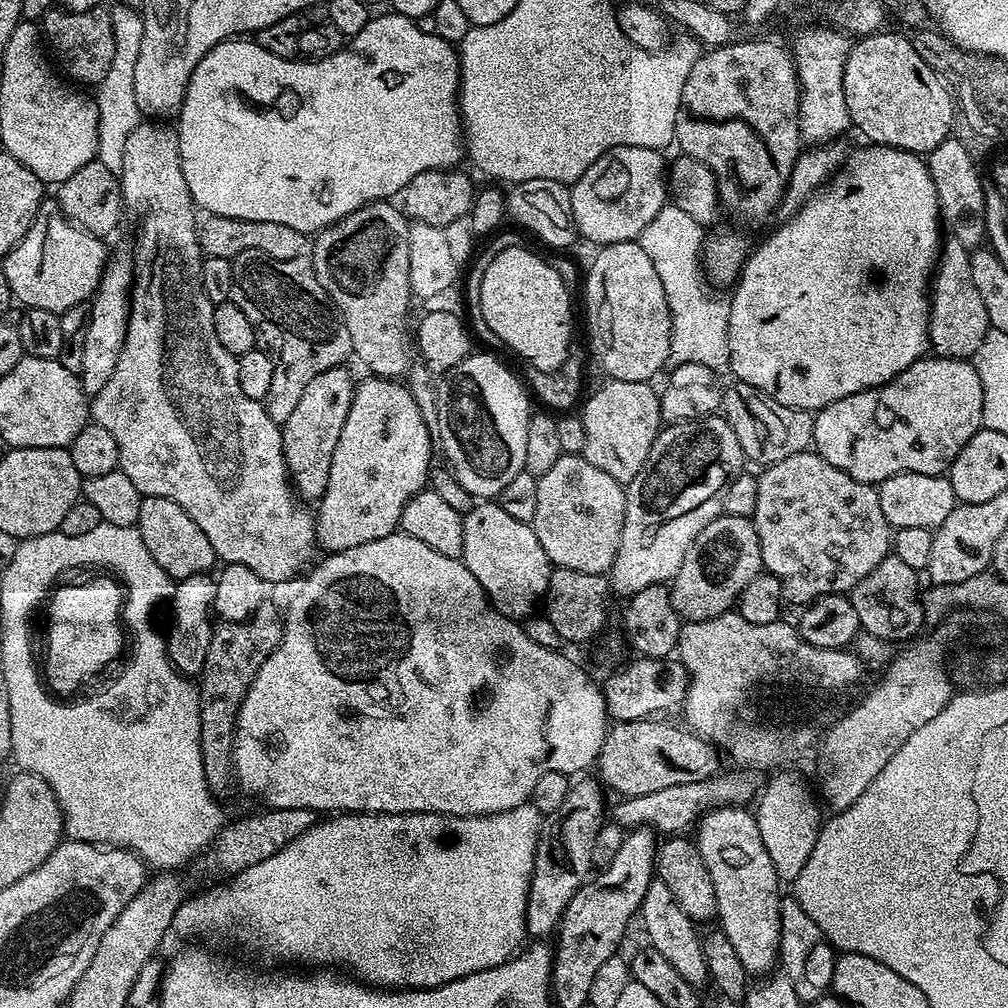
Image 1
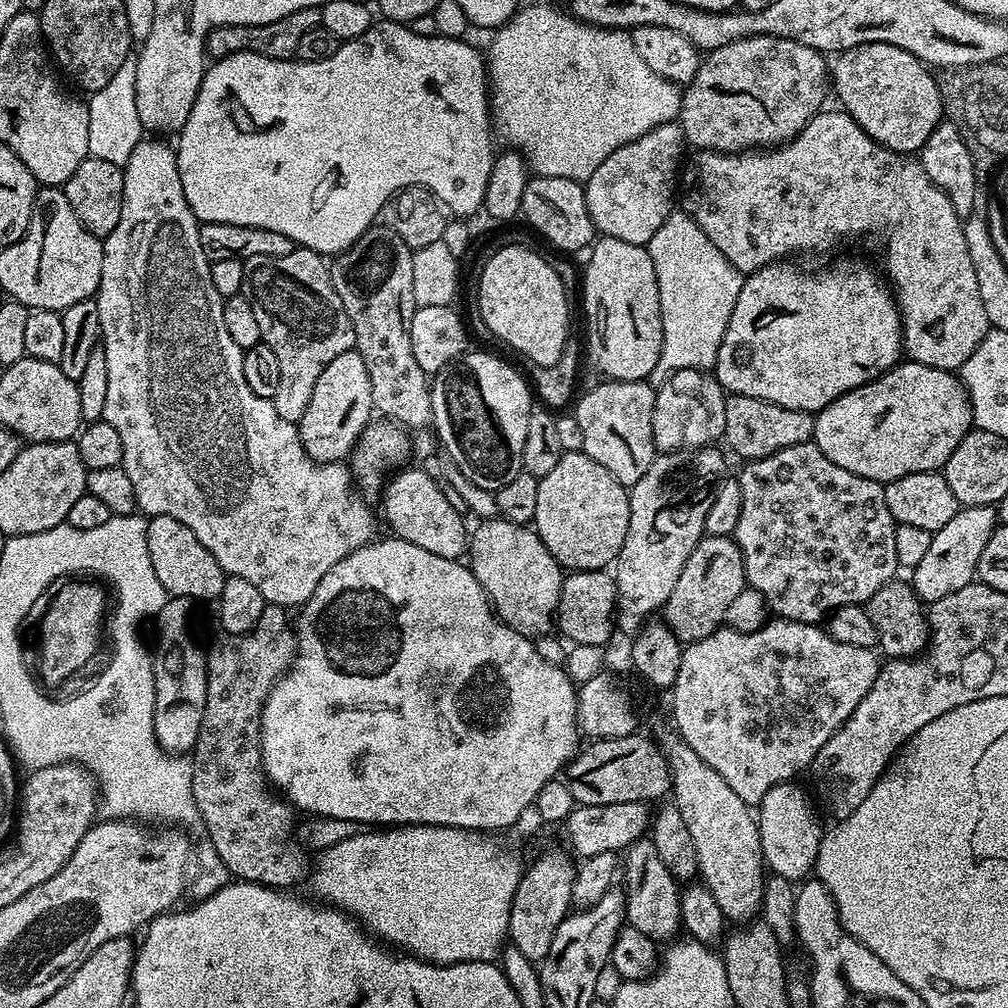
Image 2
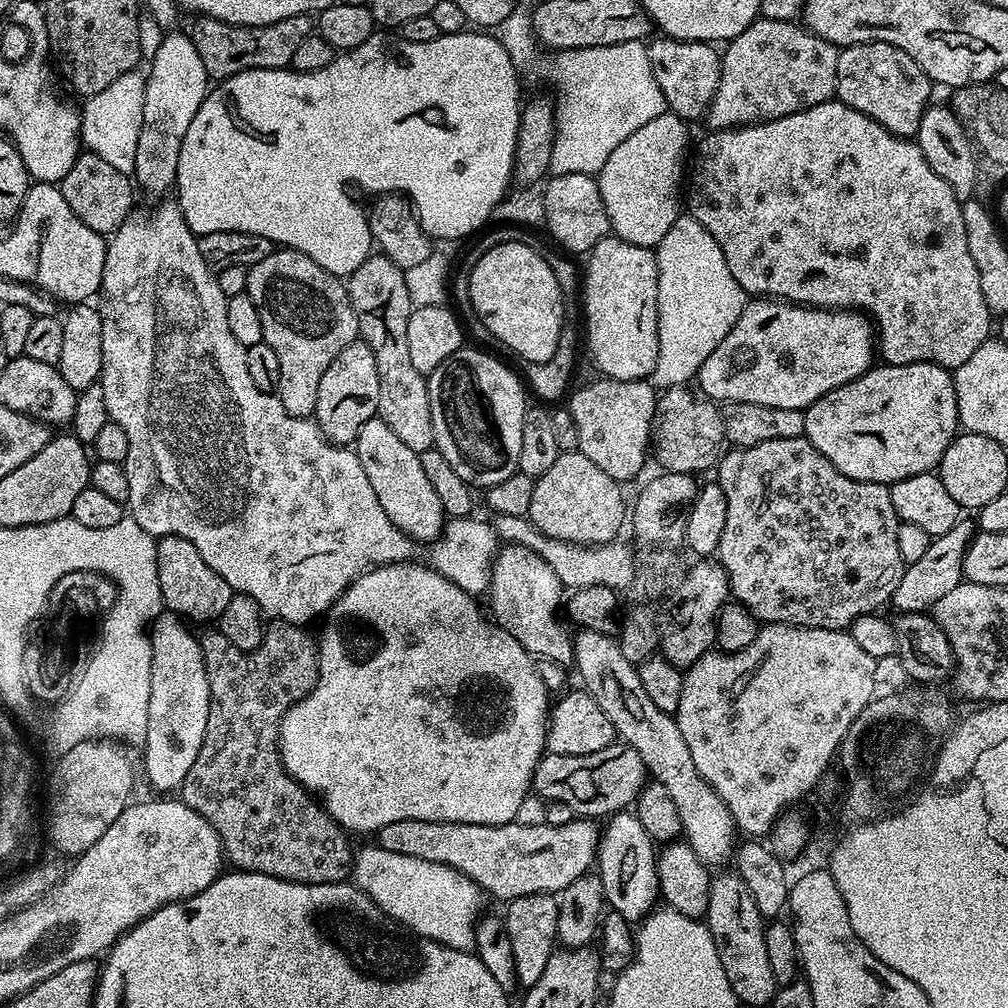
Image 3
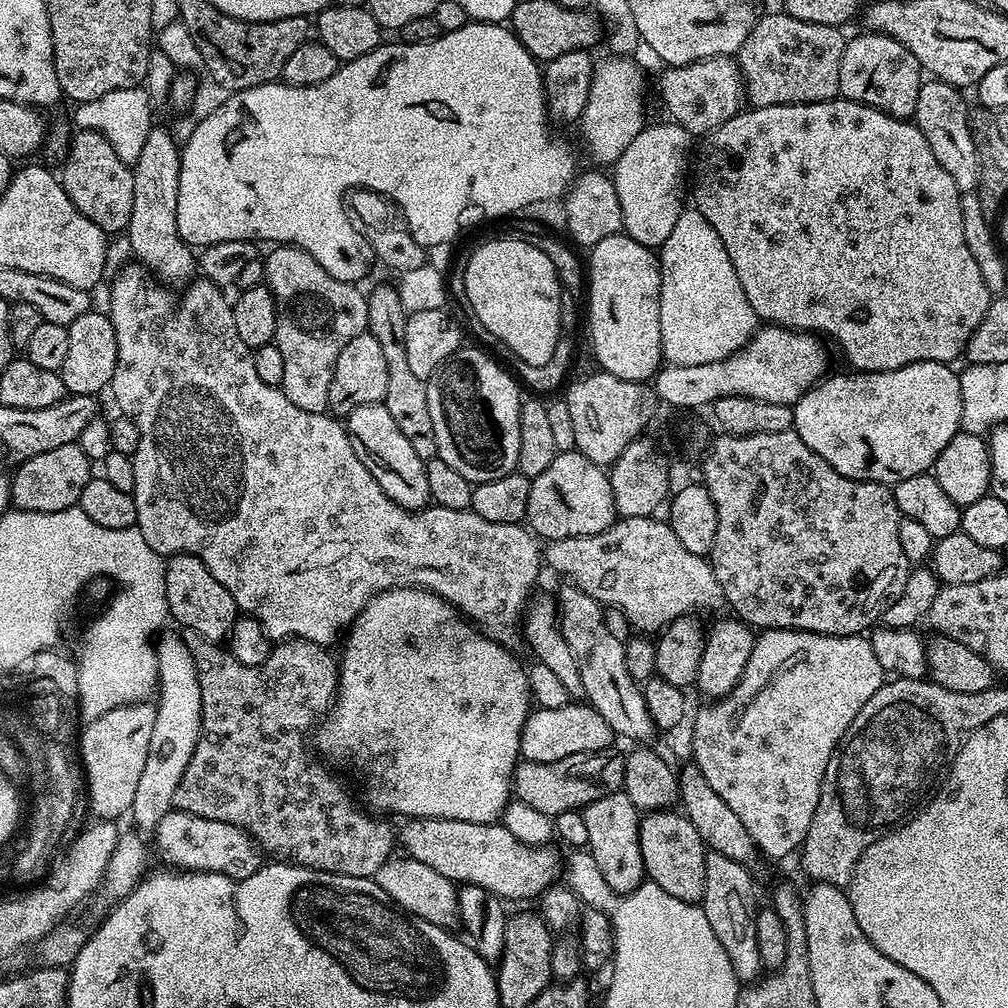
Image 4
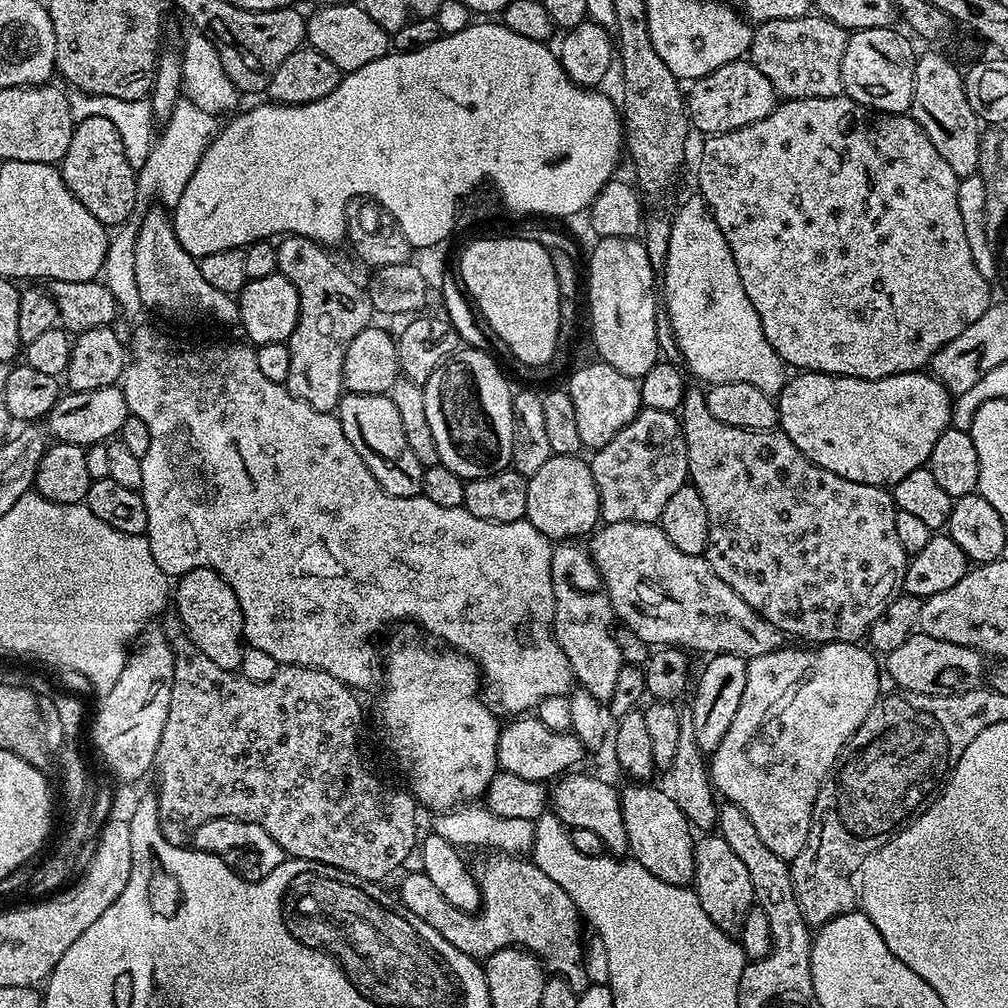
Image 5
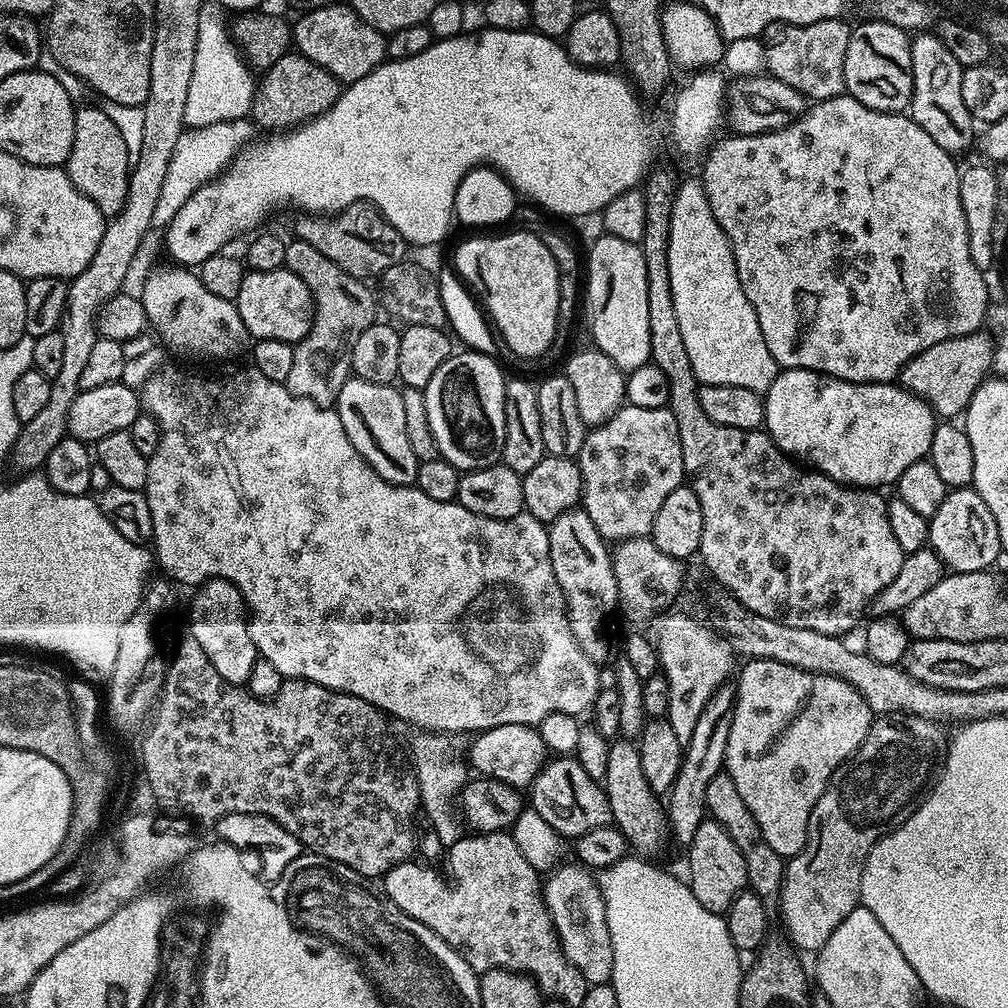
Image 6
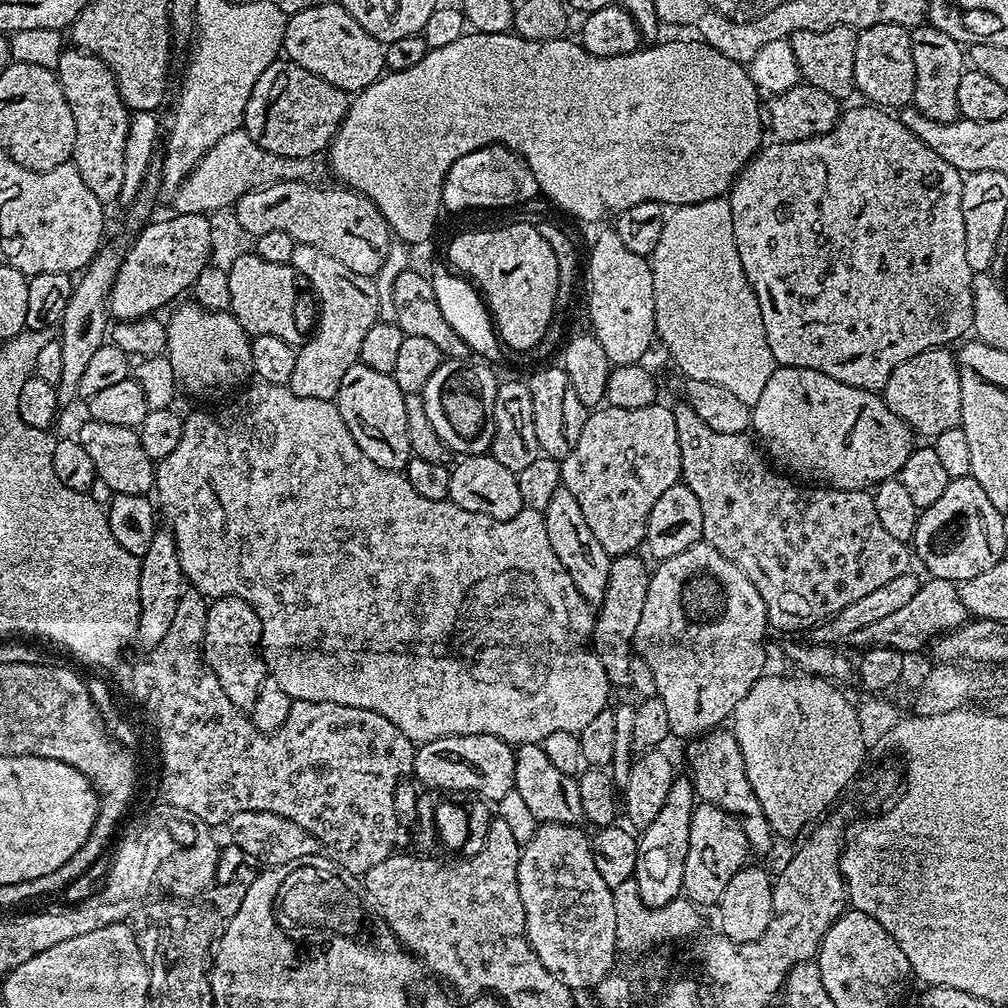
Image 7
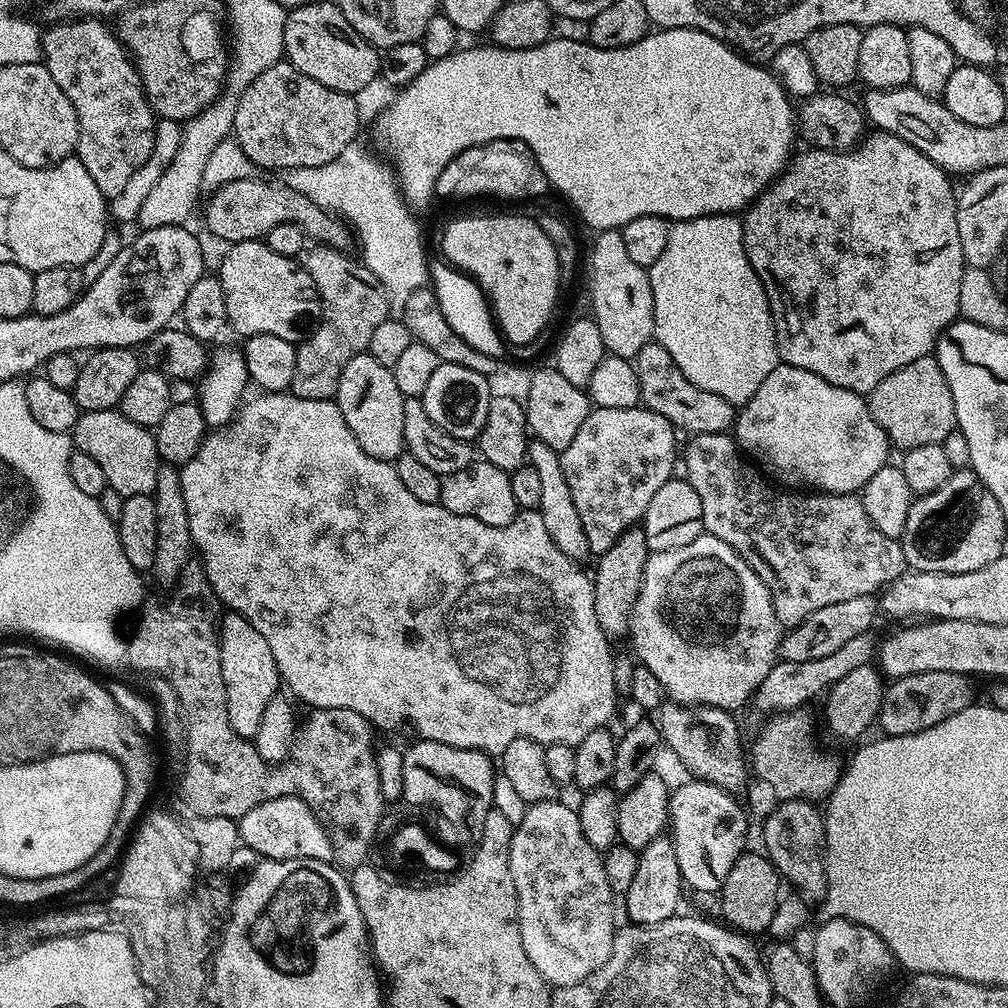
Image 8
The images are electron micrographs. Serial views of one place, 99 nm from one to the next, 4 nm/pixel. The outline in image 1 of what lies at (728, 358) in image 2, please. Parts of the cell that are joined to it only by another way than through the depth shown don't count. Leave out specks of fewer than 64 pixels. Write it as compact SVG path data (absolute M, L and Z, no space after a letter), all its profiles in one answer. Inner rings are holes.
M865 143L864 148L856 148L847 153L846 159L841 163L840 167L833 172L827 184L822 188L816 189L809 196L807 202L801 206L797 212L791 213L787 217L785 224L780 224L760 245L753 247L748 253L748 258L744 262L743 268L740 269L740 278L734 285L734 291L730 296L728 306L728 341L730 342L730 362L728 363L731 375L739 383L754 386L754 390L765 392L770 398L774 398L774 402L782 402L782 406L790 406L797 408L803 412L815 413L817 410L830 406L830 402L838 402L838 398L846 398L850 394L858 394L862 390L870 390L877 388L883 384L889 384L898 374L902 374L902 370L906 370L914 363L915 360L921 359L929 351L928 343L928 314L930 311L930 281L935 273L937 263L940 258L940 249L942 247L942 221L940 218L940 203L938 202L938 194L934 190L934 182L930 178L930 170L927 163L917 153L907 152L901 148L891 148L890 146L882 146L881 144Z

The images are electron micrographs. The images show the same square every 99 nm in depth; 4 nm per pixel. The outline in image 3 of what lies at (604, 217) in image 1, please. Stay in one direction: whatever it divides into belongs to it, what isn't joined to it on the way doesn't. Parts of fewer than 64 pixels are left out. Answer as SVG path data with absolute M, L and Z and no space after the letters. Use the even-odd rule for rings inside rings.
M666 110L646 122L642 130L634 130L634 134L614 146L614 154L606 158L606 166L598 173L596 185L602 194L602 206L606 206L608 227L619 240L655 249L662 238L666 238L666 230L681 216L682 185L690 156L688 128L682 117Z

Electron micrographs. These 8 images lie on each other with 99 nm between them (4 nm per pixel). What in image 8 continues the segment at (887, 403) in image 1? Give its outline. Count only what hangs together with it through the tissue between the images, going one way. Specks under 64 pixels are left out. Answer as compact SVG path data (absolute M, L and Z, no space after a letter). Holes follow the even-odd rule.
M783 362L770 370L754 398L737 411L734 439L741 453L755 461L773 481L820 494L859 493L890 460L886 430L878 426L861 393L834 386L818 378L818 374L810 374L810 370Z

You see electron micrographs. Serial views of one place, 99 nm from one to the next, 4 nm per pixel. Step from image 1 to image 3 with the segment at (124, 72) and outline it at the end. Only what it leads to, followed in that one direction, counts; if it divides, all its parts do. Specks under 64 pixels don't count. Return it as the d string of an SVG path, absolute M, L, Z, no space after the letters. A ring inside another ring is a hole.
M137 70L122 74L106 90L98 90L98 94L87 97L83 101L80 114L80 139L87 151L98 154L105 159L114 170L125 174L135 173L134 154L138 150L138 134L144 129L142 108L146 106L145 73Z

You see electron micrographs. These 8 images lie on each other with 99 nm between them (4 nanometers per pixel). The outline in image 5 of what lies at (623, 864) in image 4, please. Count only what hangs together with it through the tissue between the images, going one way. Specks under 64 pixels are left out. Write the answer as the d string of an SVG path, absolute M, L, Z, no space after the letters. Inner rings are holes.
M565 774L559 779L555 781L551 785L550 788L550 808L553 813L556 814L557 818L562 820L563 822L566 822L567 827L569 829L574 829L574 828L585 828L586 830L594 830L594 834L598 834L598 838L602 838L602 842L604 843L605 849L613 857L620 858L625 855L625 853L628 852L628 839L626 838L626 822L622 822L622 806L620 805L620 792L617 791L617 789L612 789L610 785L607 784L606 781L604 780L599 780L598 777L596 776L572 776L576 774Z

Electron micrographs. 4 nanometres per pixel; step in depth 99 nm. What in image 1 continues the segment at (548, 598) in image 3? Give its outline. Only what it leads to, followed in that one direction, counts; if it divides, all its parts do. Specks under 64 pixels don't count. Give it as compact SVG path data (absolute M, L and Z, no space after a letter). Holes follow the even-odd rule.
M480 502L464 516L463 561L478 578L482 590L503 616L527 618L533 615L536 603L548 591L550 574L554 565L548 560L538 534L531 523L518 522L518 518L506 514L498 502Z

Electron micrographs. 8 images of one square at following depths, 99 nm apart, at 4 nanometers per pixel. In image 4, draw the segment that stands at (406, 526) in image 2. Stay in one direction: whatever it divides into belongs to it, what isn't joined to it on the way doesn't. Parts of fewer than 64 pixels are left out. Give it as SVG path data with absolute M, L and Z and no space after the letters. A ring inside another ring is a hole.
M382 402L358 406L349 412L346 427L350 446L354 446L354 454L358 454L362 466L366 466L370 474L374 474L374 482L382 486L382 490L391 500L398 502L398 506L413 510L429 507L432 495L430 485L426 483L426 461L414 454L410 442L402 434L402 430L398 430L394 417Z

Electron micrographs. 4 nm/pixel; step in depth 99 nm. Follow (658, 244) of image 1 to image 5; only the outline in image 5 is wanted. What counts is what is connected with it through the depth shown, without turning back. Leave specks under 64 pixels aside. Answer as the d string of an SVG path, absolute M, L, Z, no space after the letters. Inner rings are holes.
M693 194L672 216L670 250L666 254L666 266L662 269L662 304L668 307L666 319L672 324L682 360L688 363L689 370L698 379L705 380L705 385L750 382L750 386L758 386L762 394L779 397L790 379L789 369L770 346L762 330L762 322L750 298L746 298L746 290L742 290L742 278L738 278L734 254L730 254L730 246L726 238L722 238L722 230L718 230L714 214L699 194Z

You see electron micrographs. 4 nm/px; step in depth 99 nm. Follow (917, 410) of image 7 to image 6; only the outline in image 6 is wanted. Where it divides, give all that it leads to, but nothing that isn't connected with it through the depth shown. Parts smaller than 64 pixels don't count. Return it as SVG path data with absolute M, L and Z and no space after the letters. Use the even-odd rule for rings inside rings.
M984 330L938 342L938 346L922 350L922 354L910 358L910 362L904 364L898 383L907 392L913 392L925 400L937 417L959 417L967 409L974 390L989 375L993 351L993 337Z

